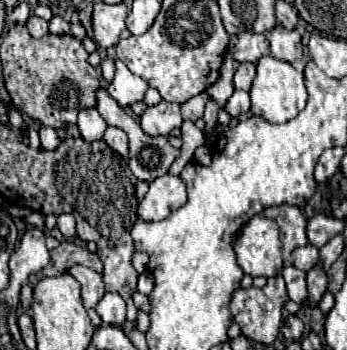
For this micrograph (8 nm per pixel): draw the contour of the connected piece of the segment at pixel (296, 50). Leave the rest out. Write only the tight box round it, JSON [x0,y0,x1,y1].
[265,26,303,64]

